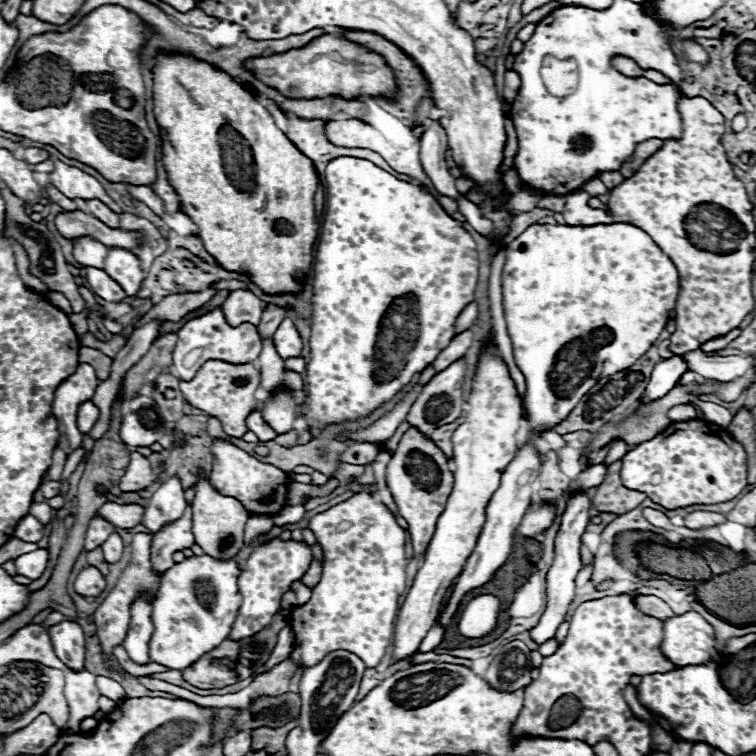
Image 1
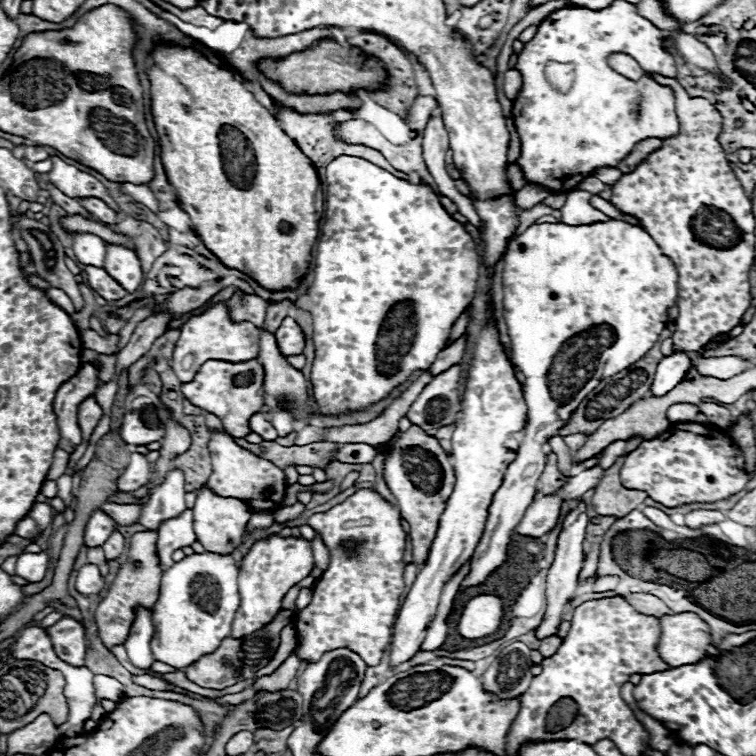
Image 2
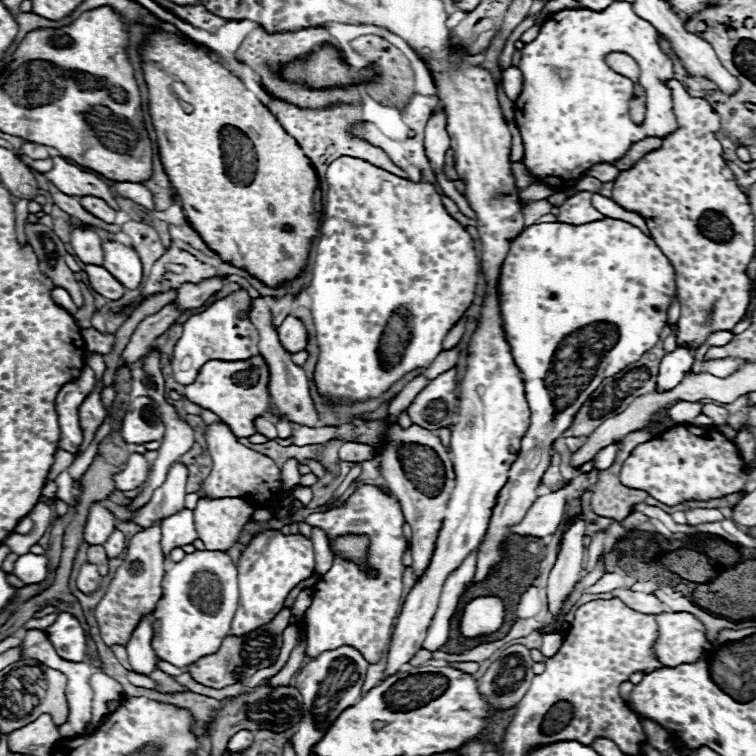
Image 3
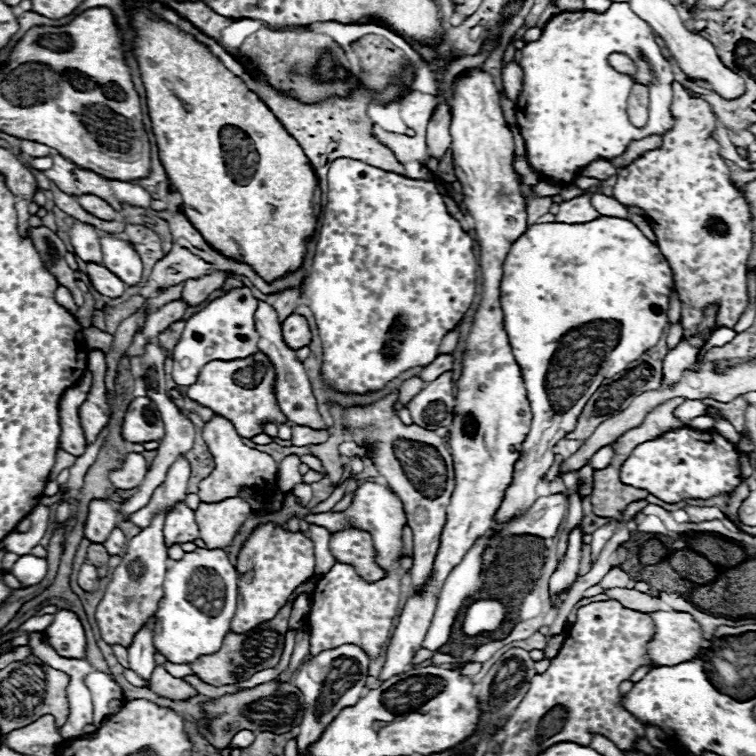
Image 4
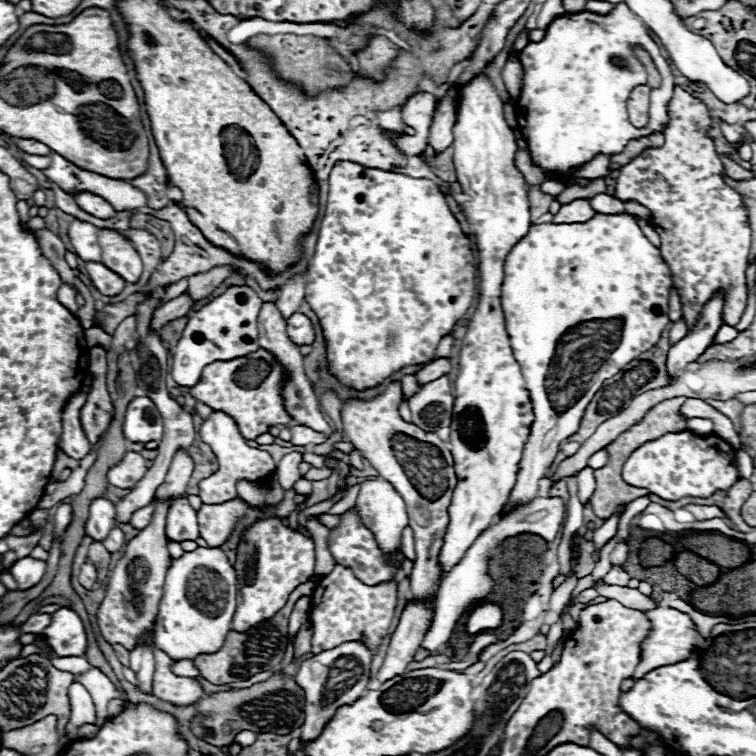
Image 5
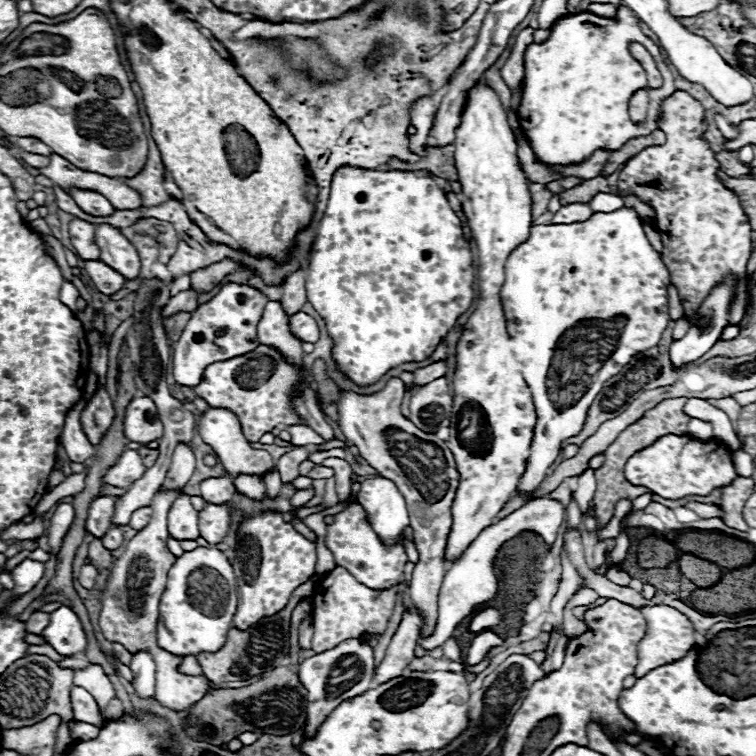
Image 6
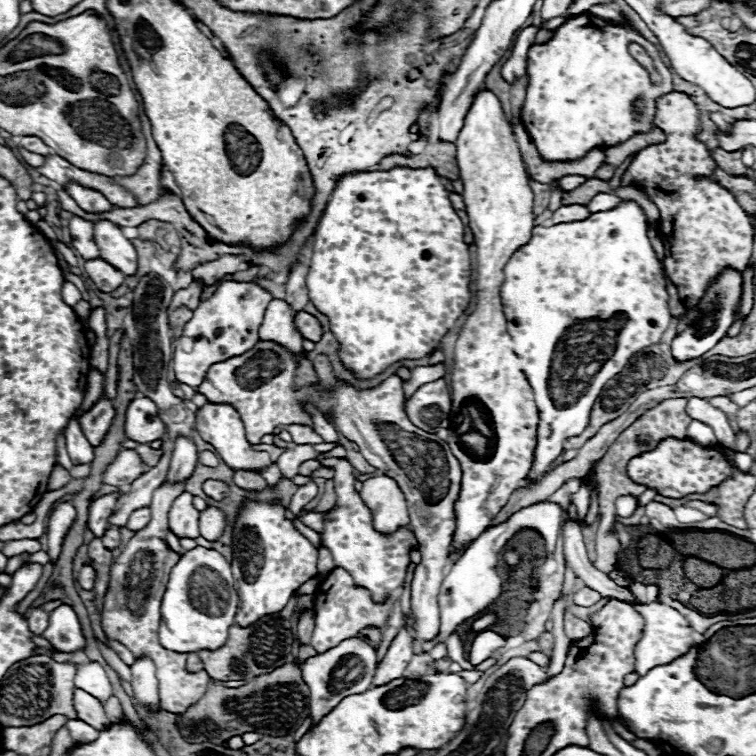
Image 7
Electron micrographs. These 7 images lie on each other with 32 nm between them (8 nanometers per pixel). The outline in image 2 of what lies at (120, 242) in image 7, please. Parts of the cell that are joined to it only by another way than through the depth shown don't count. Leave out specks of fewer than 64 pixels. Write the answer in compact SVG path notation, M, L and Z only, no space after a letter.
M106 244L106 260L104 260L106 272L126 288L128 294L136 292L144 280L144 272L140 266L140 260L134 250L116 246L116 244Z

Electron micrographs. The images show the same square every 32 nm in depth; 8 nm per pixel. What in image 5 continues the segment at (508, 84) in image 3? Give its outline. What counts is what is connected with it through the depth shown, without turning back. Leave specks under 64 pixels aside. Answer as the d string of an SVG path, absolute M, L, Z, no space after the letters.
M514 54L502 68L502 80L504 80L504 86L510 94L512 100L518 98L520 94L520 88L522 88L522 76L524 76L524 70L522 70L522 64L518 60L518 56Z

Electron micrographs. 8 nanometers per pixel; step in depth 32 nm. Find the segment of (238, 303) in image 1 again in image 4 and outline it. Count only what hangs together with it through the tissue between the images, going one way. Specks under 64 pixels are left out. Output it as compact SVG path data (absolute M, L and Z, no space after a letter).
M258 300L258 308L256 308L256 314L254 314L254 324L256 324L256 328L258 328L258 348L270 358L270 364L274 366L274 372L276 372L274 394L276 394L276 402L278 402L278 406L282 408L284 416L286 416L290 422L300 424L300 426L328 428L328 426L322 422L322 416L318 414L316 400L314 400L314 394L312 394L312 388L310 388L310 382L308 382L308 376L306 376L304 366L294 358L296 352L290 350L290 348L284 344L284 340L282 340L282 330L280 330L282 324L278 324L278 316L276 316L274 308L268 306L266 302Z

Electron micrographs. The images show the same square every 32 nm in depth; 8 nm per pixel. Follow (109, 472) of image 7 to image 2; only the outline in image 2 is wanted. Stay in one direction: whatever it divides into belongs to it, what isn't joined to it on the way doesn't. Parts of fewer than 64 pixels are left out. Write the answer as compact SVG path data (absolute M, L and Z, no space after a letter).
M134 452L130 454L130 462L124 470L124 474L118 478L118 490L120 492L134 492L146 484L150 484L150 476L152 476L152 468L150 462L146 460L146 456Z

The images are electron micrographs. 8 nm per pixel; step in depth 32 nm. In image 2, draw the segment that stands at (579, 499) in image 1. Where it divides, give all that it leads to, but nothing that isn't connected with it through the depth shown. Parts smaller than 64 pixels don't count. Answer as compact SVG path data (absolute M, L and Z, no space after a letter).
M578 500L576 506L572 506L572 508L568 510L568 514L562 518L562 530L560 530L558 540L556 540L556 558L554 558L554 564L550 566L550 572L548 572L548 586L546 586L548 606L546 606L546 614L544 614L542 624L534 630L534 634L536 634L538 640L544 640L544 638L556 634L560 622L564 620L566 606L568 606L570 600L574 598L576 580L578 580L578 574L580 574L582 564L584 564L582 542L584 542L584 534L586 534L586 524L588 524L586 502L584 502L584 500Z

